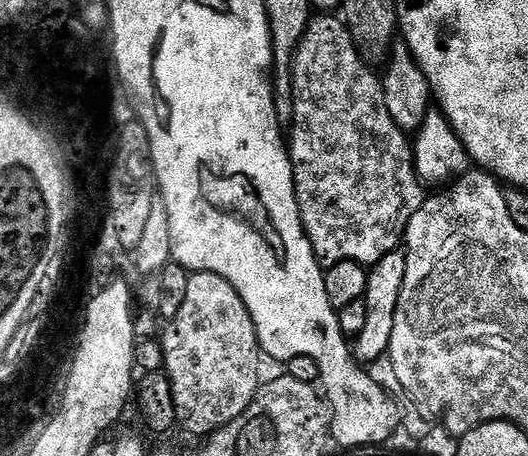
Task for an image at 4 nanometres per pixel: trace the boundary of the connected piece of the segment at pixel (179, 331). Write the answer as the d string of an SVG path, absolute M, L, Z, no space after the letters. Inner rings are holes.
M203 272L190 273L187 280L187 296L175 316L168 319L165 335L159 341L165 353L164 373L173 386L173 399L177 409L178 423L186 426L193 434L208 436L219 428L231 424L250 404L257 399L257 392L262 385L261 358L263 351L257 342L257 329L243 304L243 296L223 276Z

